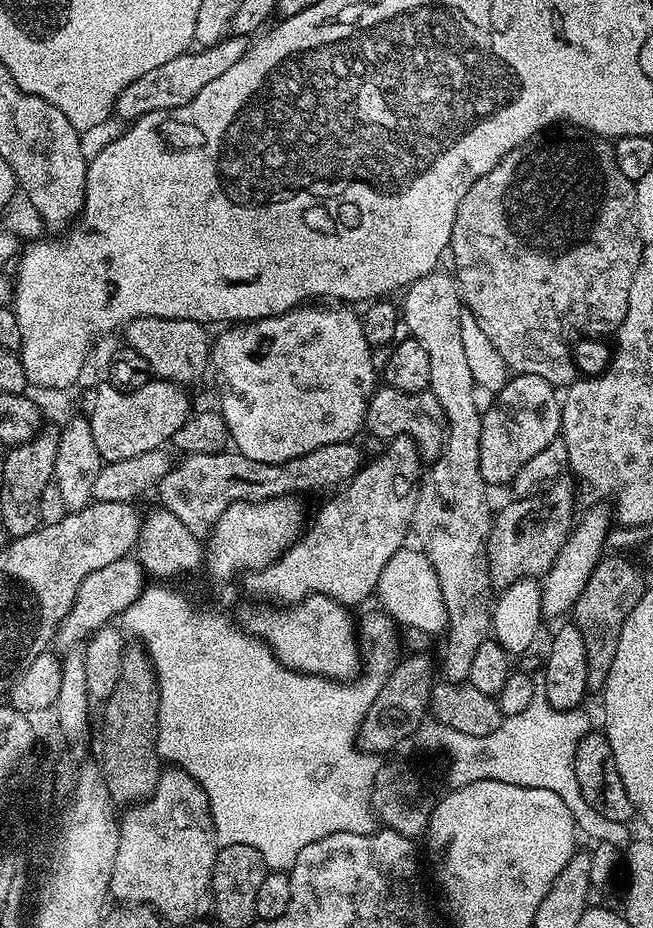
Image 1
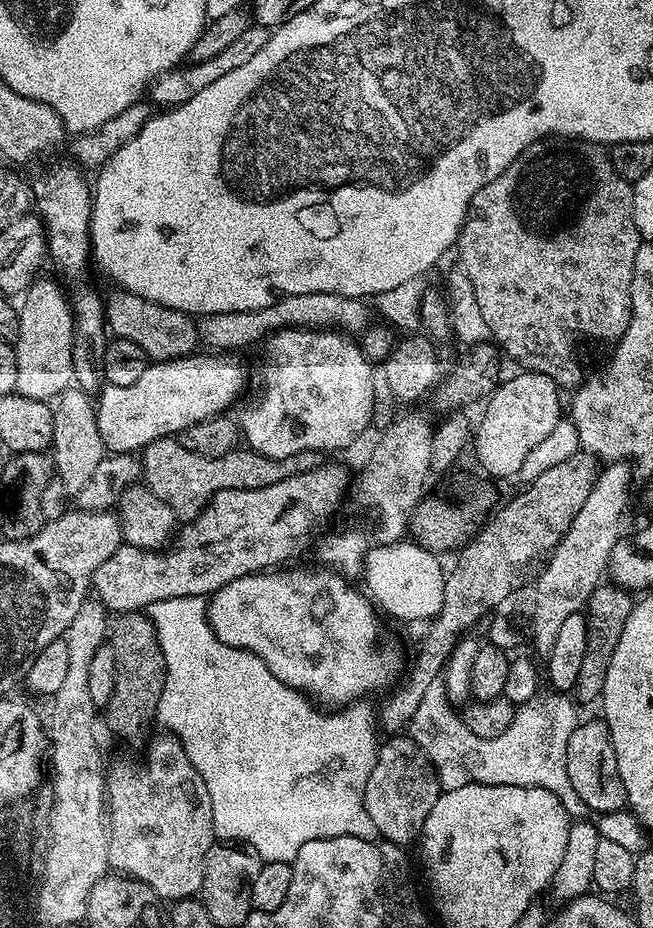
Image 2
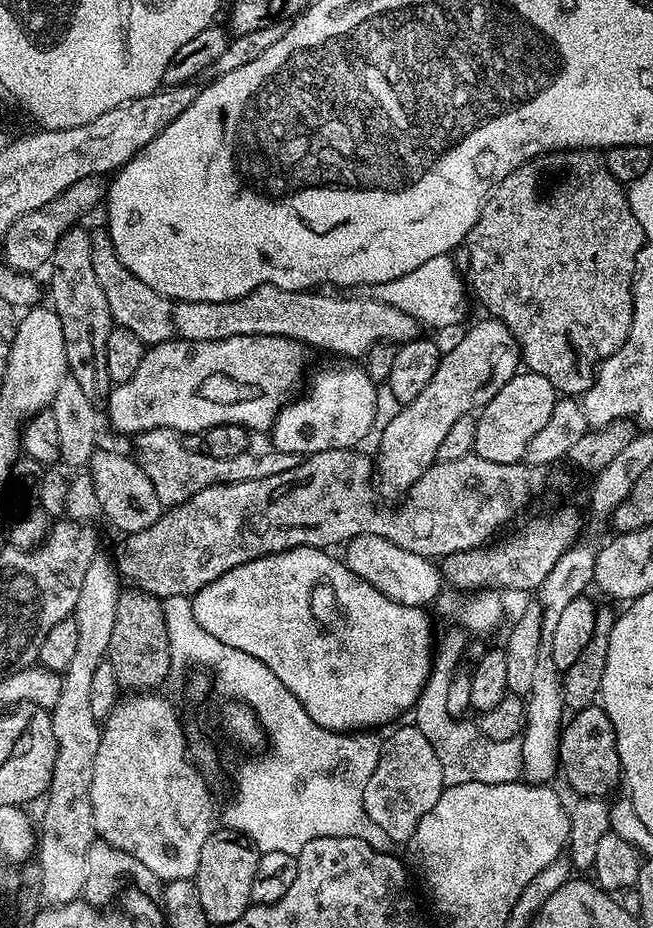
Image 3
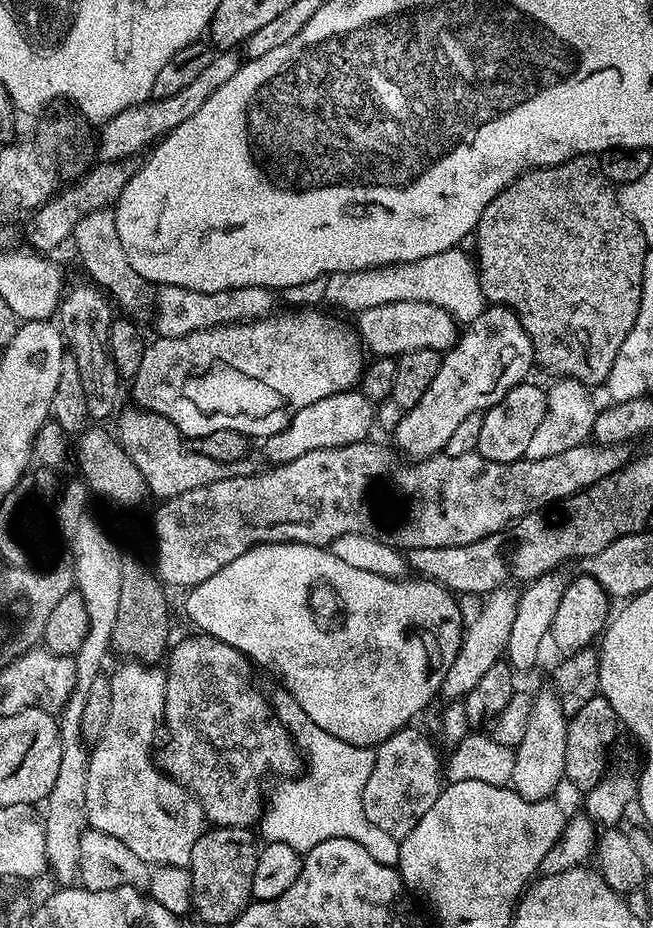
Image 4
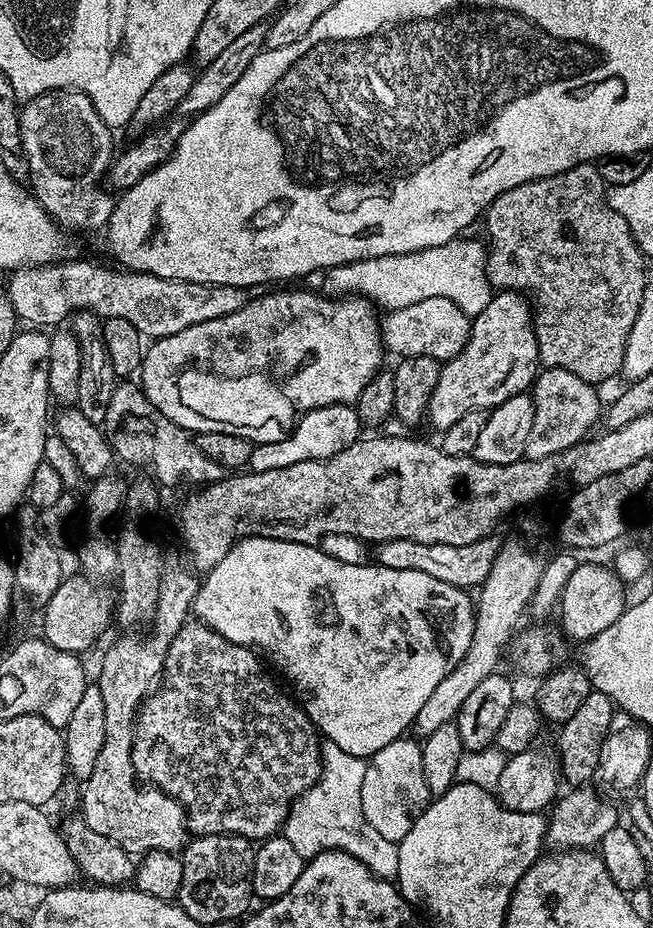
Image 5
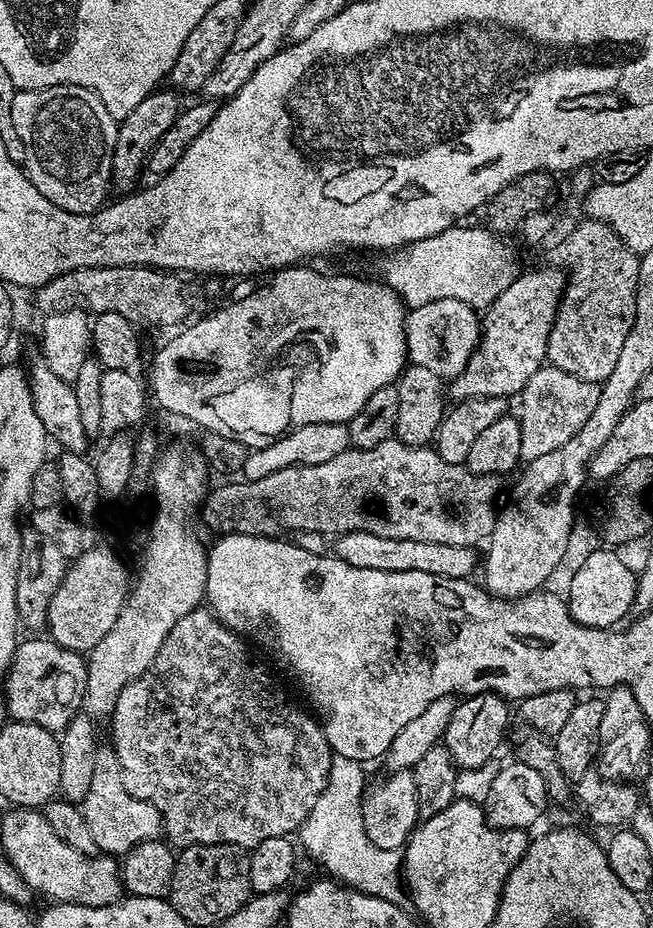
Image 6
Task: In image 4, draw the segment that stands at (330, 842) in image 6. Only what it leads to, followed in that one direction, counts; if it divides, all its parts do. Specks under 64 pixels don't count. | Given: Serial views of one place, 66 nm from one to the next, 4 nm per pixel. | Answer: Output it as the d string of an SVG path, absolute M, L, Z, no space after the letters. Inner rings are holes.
M277 690L276 693L271 693L270 703L272 709L276 711L276 717L284 723L288 733L295 740L297 748L306 757L306 771L303 773L304 780L284 778L277 783L280 785L273 790L269 800L267 797L266 811L258 821L258 832L259 828L261 832L259 835L261 837L264 835L263 839L268 842L282 842L286 846L294 846L294 850L301 854L318 846L318 842L326 842L326 838L350 838L354 842L366 846L366 850L370 850L370 854L373 858L378 858L378 862L395 866L400 853L400 841L395 840L390 834L386 834L386 830L378 830L372 825L370 818L366 818L366 810L362 806L366 778L370 778L370 770L374 770L375 751L372 748L363 748L354 746L350 742L342 742L338 738L334 738L334 734L326 734L326 730L314 726L314 722L310 722L310 718L306 718L302 706L298 706L296 699L288 692Z

